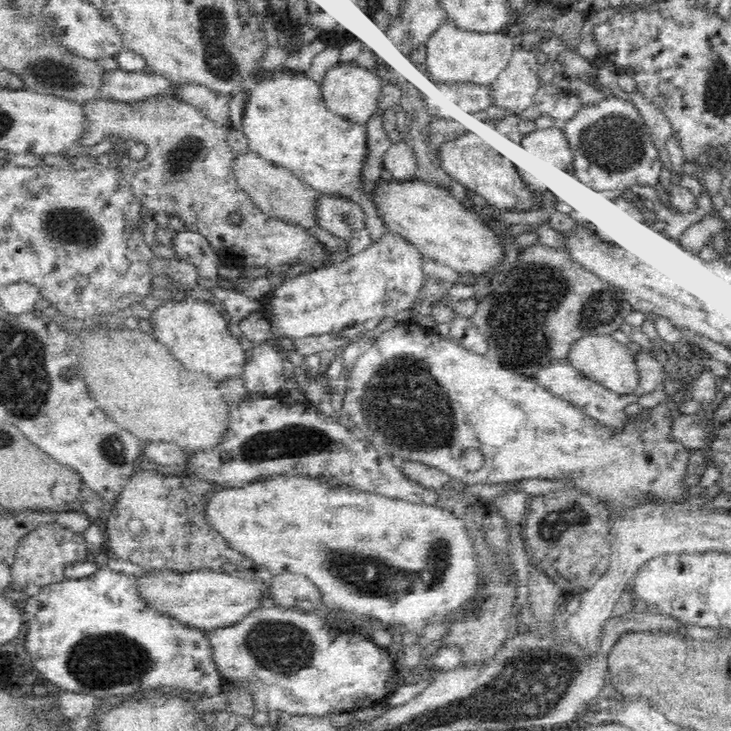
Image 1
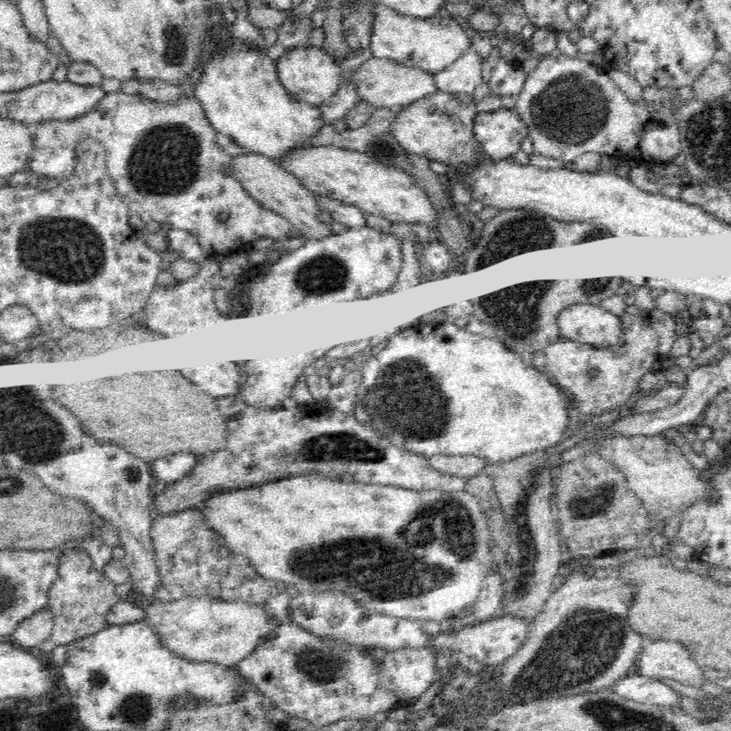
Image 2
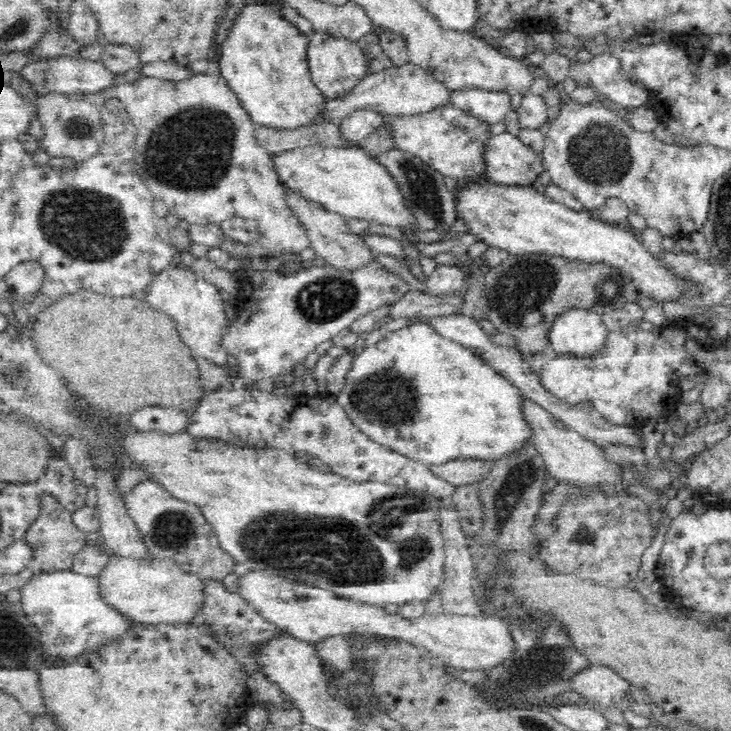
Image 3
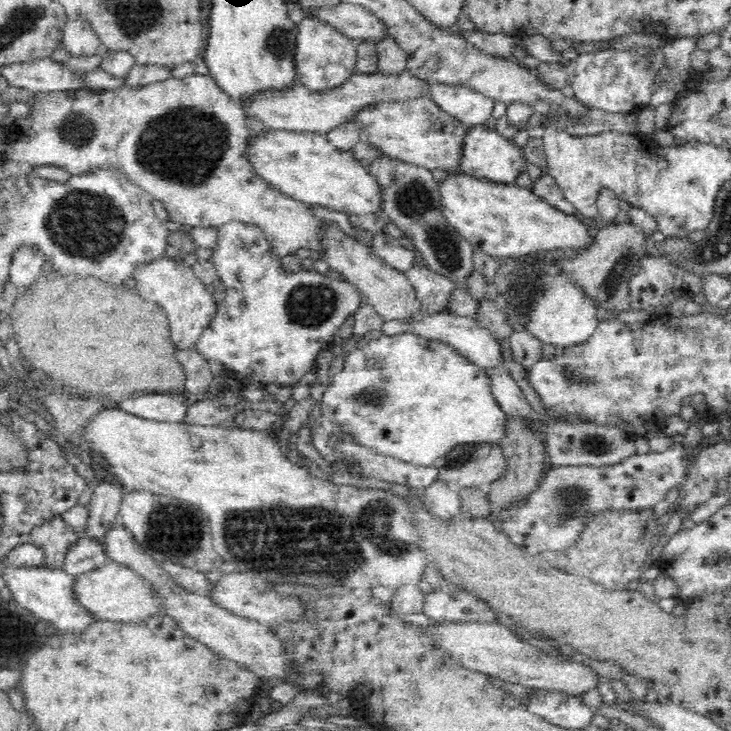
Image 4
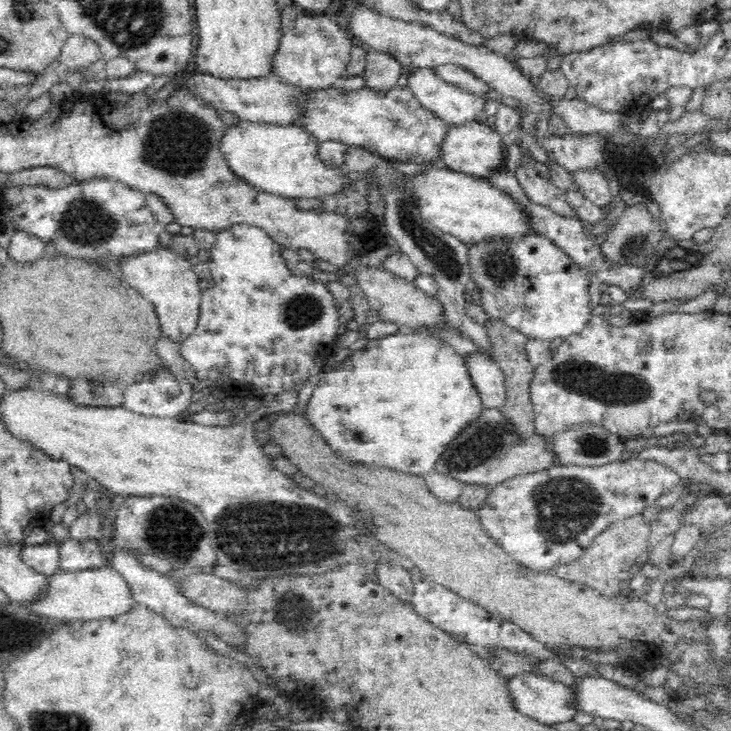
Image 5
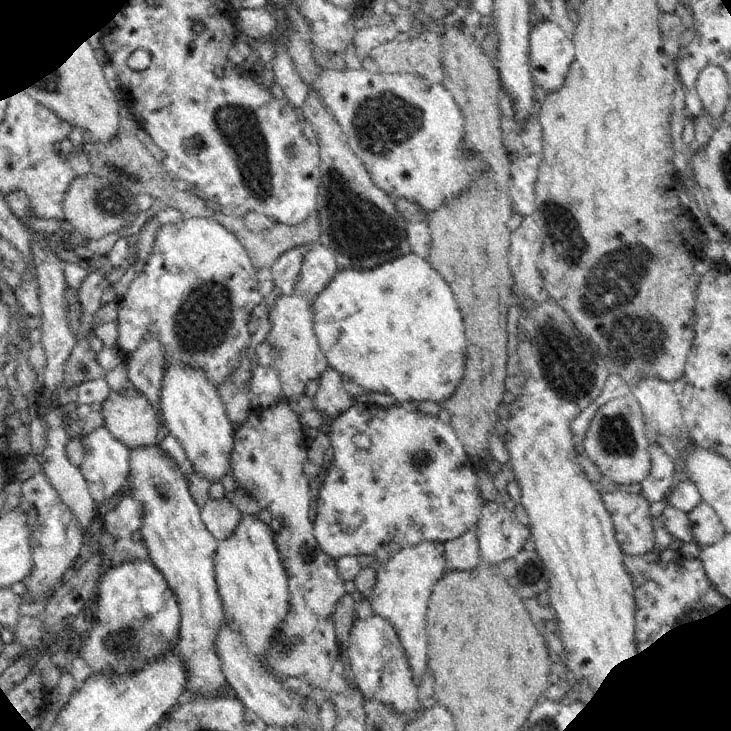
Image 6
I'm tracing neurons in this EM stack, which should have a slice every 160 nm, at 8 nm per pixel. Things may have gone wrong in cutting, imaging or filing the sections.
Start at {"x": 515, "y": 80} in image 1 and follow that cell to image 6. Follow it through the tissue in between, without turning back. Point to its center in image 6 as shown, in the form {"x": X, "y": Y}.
{"x": 104, "y": 466}

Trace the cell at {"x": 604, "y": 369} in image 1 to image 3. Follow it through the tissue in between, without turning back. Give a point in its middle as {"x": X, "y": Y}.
{"x": 581, "y": 334}

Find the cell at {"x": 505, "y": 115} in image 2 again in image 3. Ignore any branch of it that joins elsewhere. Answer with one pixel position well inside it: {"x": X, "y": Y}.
{"x": 509, "y": 162}

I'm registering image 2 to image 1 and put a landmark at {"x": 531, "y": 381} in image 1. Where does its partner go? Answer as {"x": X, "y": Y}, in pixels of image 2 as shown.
{"x": 538, "y": 359}

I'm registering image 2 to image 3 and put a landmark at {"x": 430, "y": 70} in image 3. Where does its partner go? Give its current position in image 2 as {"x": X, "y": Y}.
{"x": 389, "y": 59}

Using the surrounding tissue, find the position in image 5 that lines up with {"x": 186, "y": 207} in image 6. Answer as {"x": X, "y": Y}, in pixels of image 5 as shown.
{"x": 597, "y": 304}

